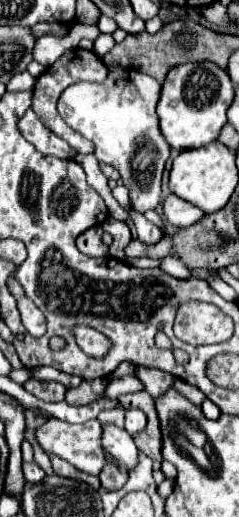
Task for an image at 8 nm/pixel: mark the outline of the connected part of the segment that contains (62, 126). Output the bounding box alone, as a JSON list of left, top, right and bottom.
[33,49,107,153]

